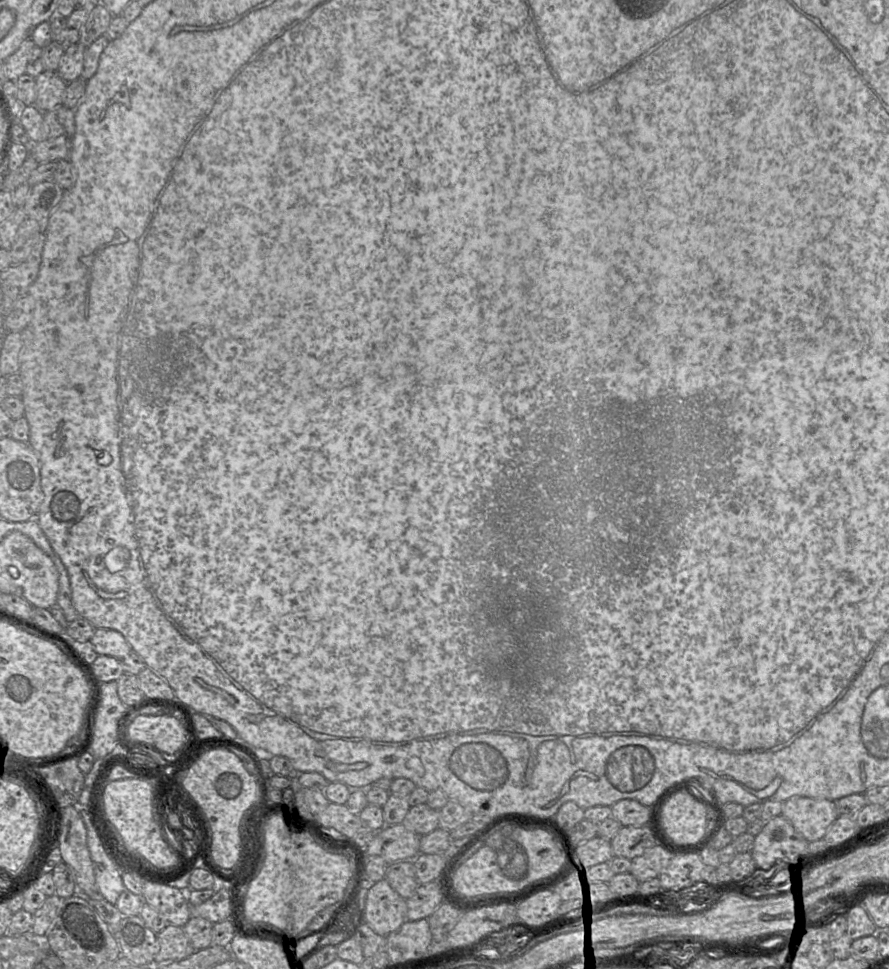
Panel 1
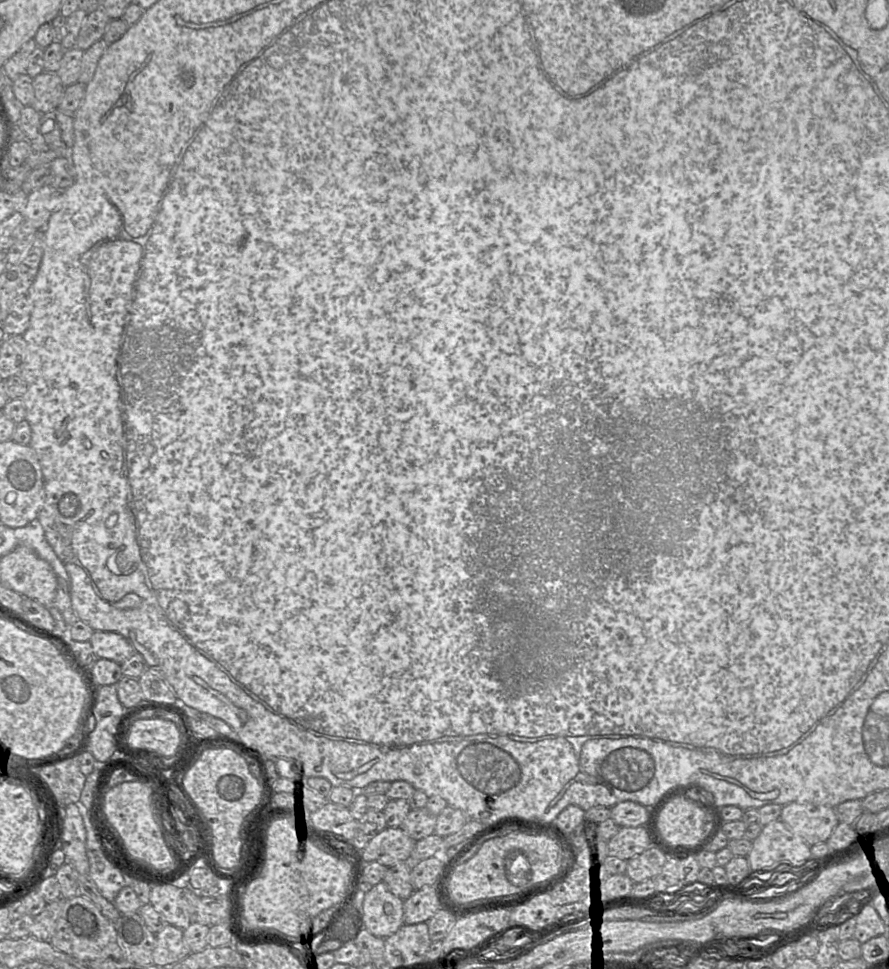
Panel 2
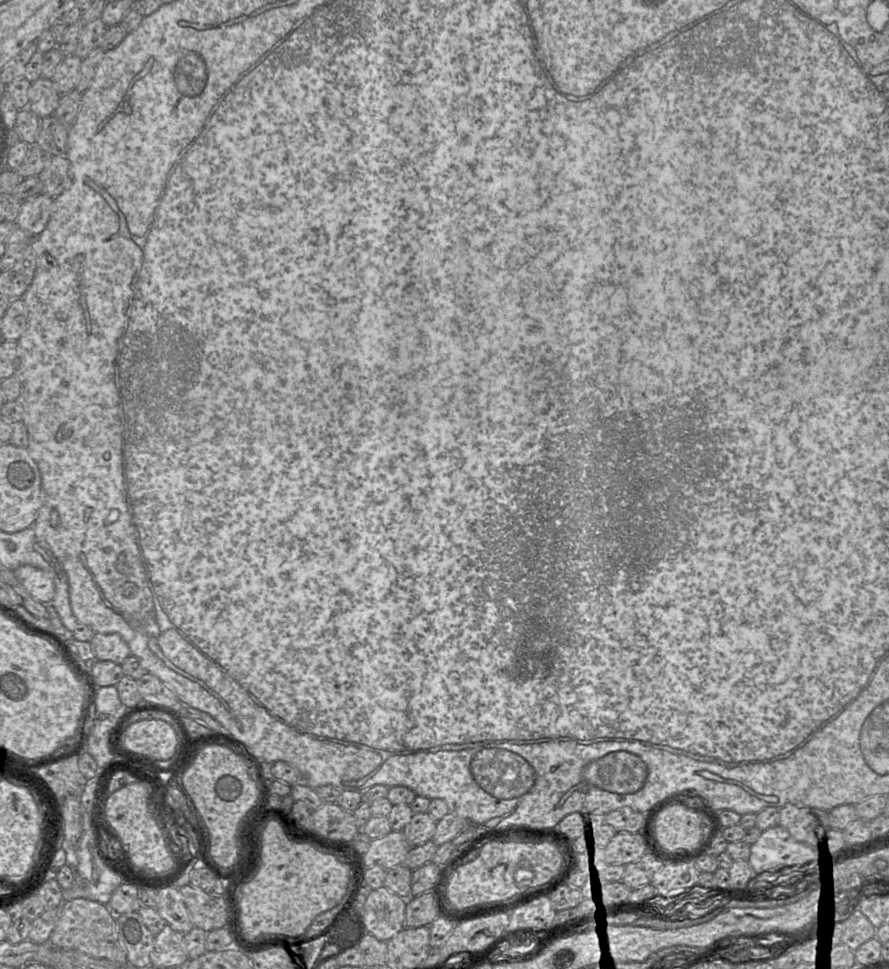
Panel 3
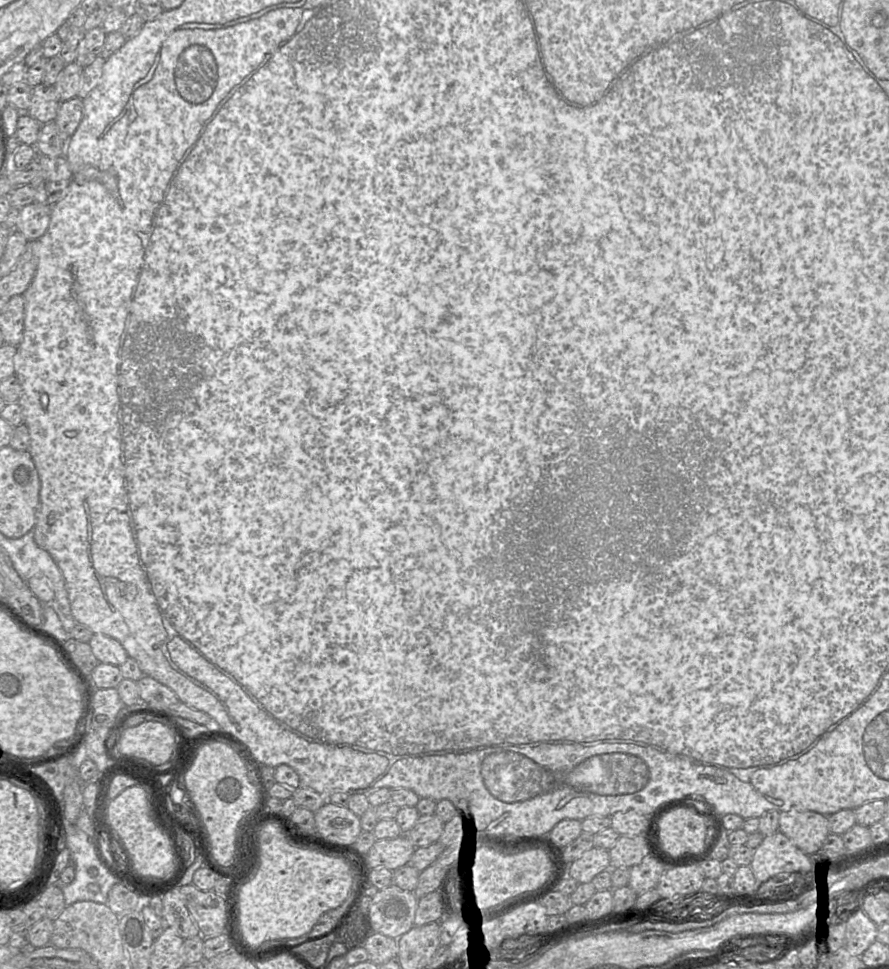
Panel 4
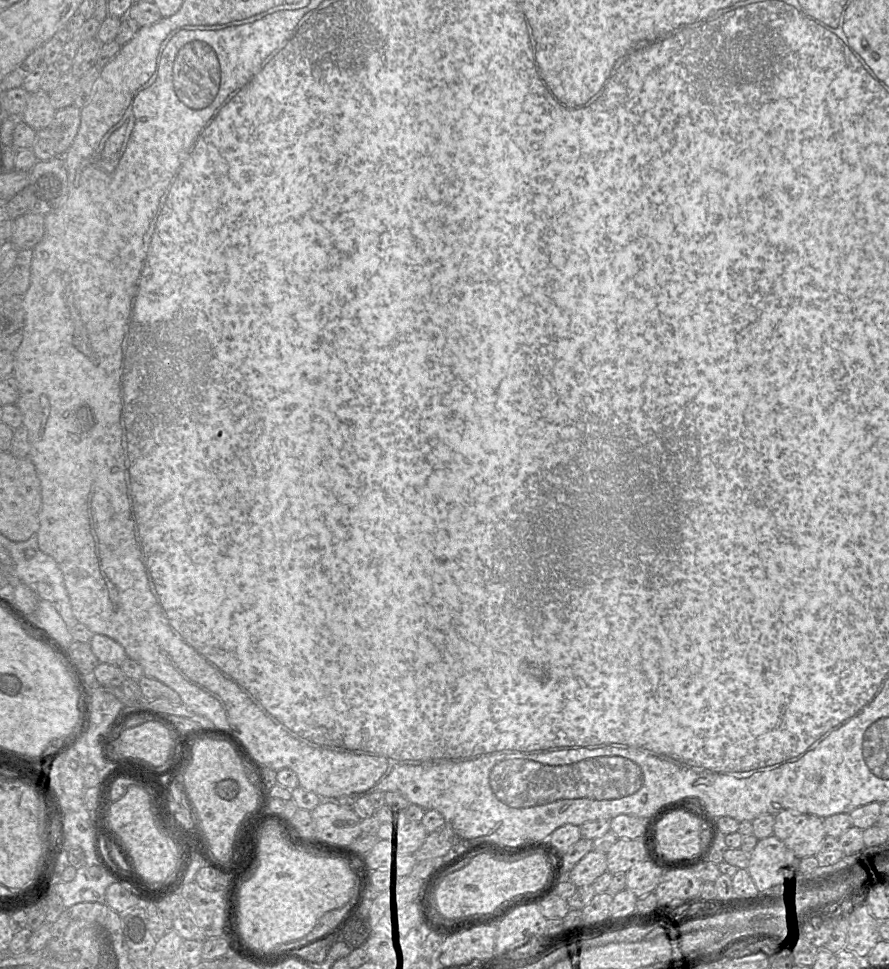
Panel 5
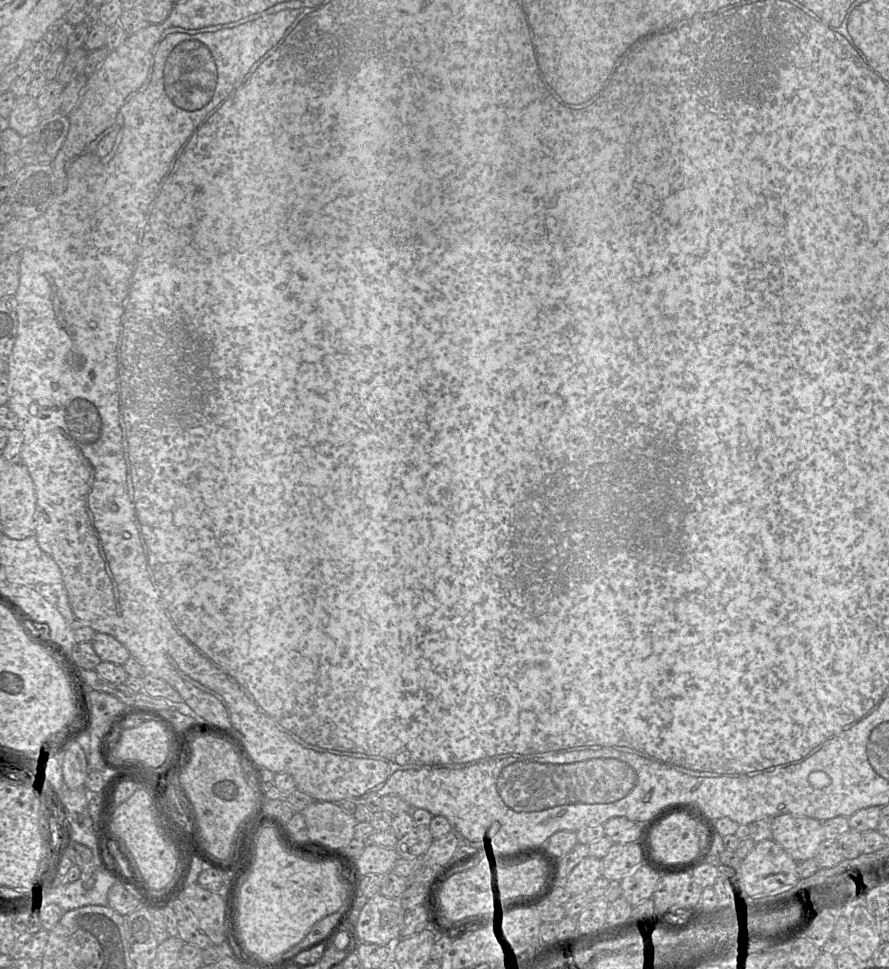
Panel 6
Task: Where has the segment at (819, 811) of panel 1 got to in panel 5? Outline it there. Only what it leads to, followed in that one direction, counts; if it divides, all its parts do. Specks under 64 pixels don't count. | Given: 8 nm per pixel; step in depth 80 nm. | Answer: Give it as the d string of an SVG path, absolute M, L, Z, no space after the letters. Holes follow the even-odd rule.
M790 811L775 816L773 834L801 858L816 856L827 836L824 819Z

